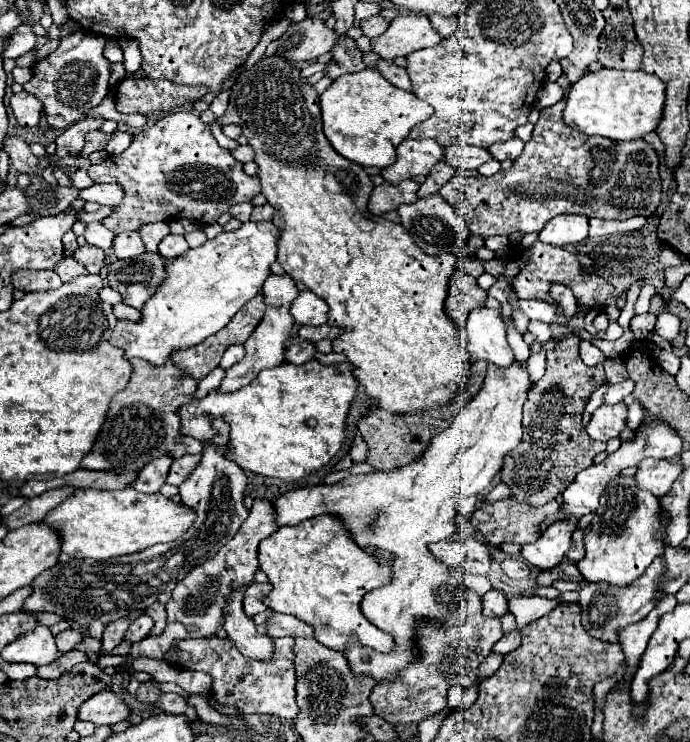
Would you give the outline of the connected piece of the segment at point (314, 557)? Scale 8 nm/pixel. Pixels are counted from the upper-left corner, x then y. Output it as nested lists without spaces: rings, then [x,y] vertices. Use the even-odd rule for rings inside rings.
[[[324,514],[324,516],[316,516],[312,520],[300,522],[300,526],[282,526],[280,530],[276,530],[274,534],[270,534],[268,538],[264,538],[260,542],[258,560],[260,560],[260,568],[266,572],[266,576],[270,578],[270,582],[274,586],[272,592],[264,596],[264,604],[268,608],[272,608],[274,612],[292,614],[292,616],[308,622],[314,628],[314,638],[320,644],[324,644],[336,652],[346,652],[348,640],[352,636],[356,636],[356,640],[362,646],[368,646],[376,652],[384,654],[384,652],[394,650],[396,642],[394,642],[392,634],[380,630],[378,626],[372,626],[372,622],[368,622],[368,618],[364,618],[364,614],[360,610],[360,602],[362,602],[364,594],[384,586],[386,578],[390,578],[388,564],[380,564],[372,554],[362,550],[352,540],[350,532],[338,522],[336,516]]]

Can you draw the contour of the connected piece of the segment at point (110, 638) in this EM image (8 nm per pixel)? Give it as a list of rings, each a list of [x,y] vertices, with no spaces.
[[[116,620],[116,622],[110,622],[106,628],[104,628],[104,634],[102,634],[102,650],[104,652],[112,652],[124,638],[124,632],[128,628],[128,620]]]

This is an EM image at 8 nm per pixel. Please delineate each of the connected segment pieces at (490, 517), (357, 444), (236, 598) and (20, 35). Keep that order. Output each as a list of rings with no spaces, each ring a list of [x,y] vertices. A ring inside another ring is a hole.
[[[506,498],[506,500],[498,500],[498,502],[486,502],[482,504],[470,518],[474,530],[482,532],[482,536],[486,538],[488,546],[492,548],[500,548],[504,542],[514,542],[514,544],[530,544],[536,542],[542,534],[540,530],[540,522],[544,522],[544,518],[556,514],[556,510],[560,510],[558,502],[550,502],[546,506],[540,508],[532,508],[524,502],[518,502],[514,498]]]
[[[356,434],[350,452],[338,462],[338,466],[336,466],[334,470],[346,470],[346,468],[350,468],[350,466],[354,466],[354,464],[358,464],[358,462],[364,462],[364,458],[366,458],[366,444],[364,444],[364,440],[360,438],[360,434]]]
[[[240,586],[240,590],[232,590],[232,594],[228,594],[228,602],[224,606],[224,630],[244,656],[268,660],[274,650],[272,638],[268,634],[258,634],[254,622],[244,614],[244,592],[246,586]]]
[[[20,24],[14,32],[12,32],[12,40],[8,44],[8,48],[4,50],[4,58],[18,58],[22,54],[28,54],[30,50],[36,48],[36,40],[38,36],[32,32],[32,26],[28,24]]]

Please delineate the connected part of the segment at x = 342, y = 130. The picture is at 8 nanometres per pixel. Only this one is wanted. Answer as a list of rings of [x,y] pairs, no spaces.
[[[364,68],[354,74],[346,74],[336,78],[326,92],[320,94],[320,110],[322,110],[322,122],[324,122],[324,134],[332,148],[342,154],[344,158],[360,164],[360,166],[378,166],[386,168],[396,162],[396,146],[410,134],[410,130],[430,118],[434,114],[432,106],[418,100],[412,92],[400,90],[392,86],[376,68]]]

